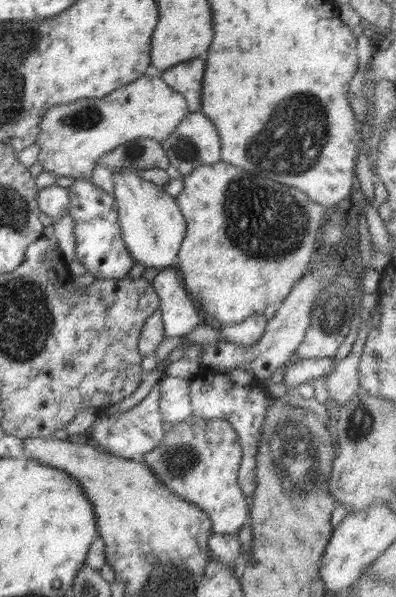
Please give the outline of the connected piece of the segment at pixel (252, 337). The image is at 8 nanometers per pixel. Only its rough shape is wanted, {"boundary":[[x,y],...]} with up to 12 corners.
{"boundary":[[254,314],[240,323],[222,324],[220,332],[236,346],[260,341],[266,317]]}

